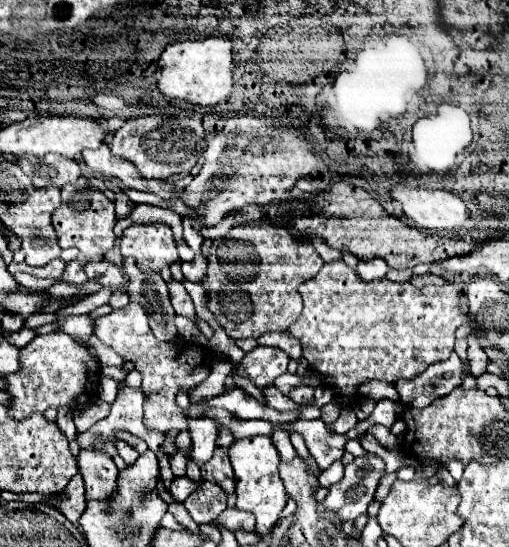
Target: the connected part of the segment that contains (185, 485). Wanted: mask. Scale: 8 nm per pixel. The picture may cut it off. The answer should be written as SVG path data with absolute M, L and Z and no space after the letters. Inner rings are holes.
M182 476L182 478L174 478L174 480L172 480L168 492L170 492L170 496L172 496L174 500L184 502L186 496L192 494L196 488L198 488L198 482L192 482L188 476Z

